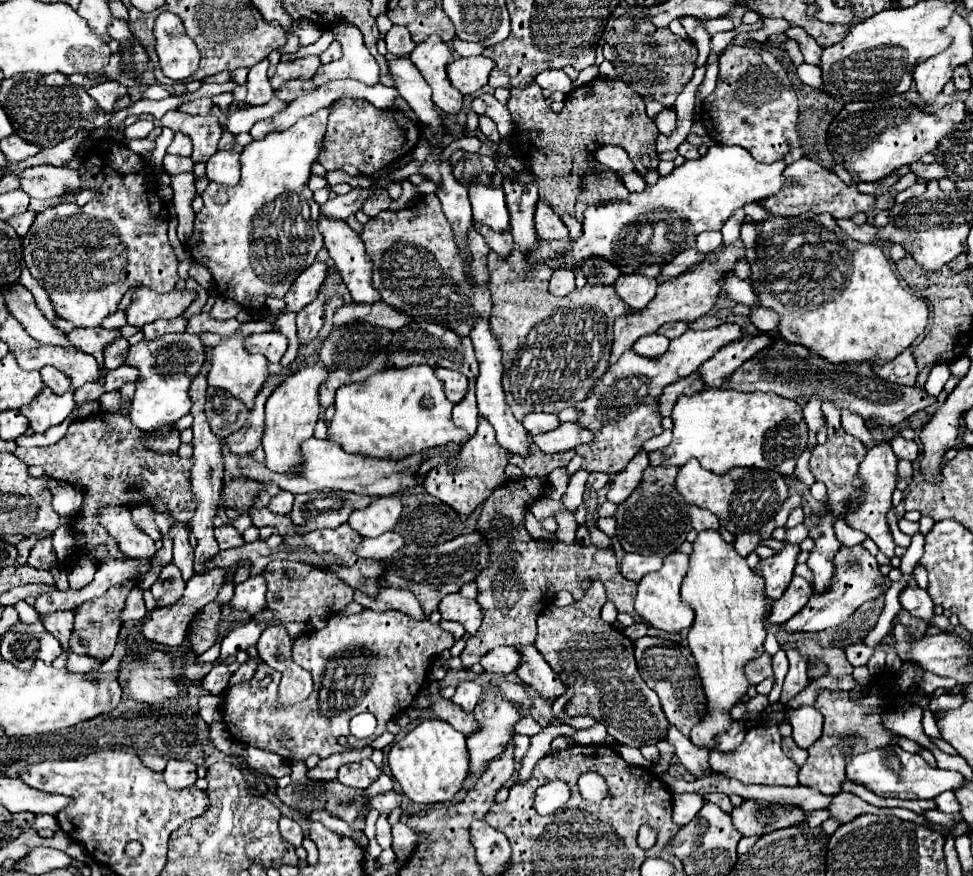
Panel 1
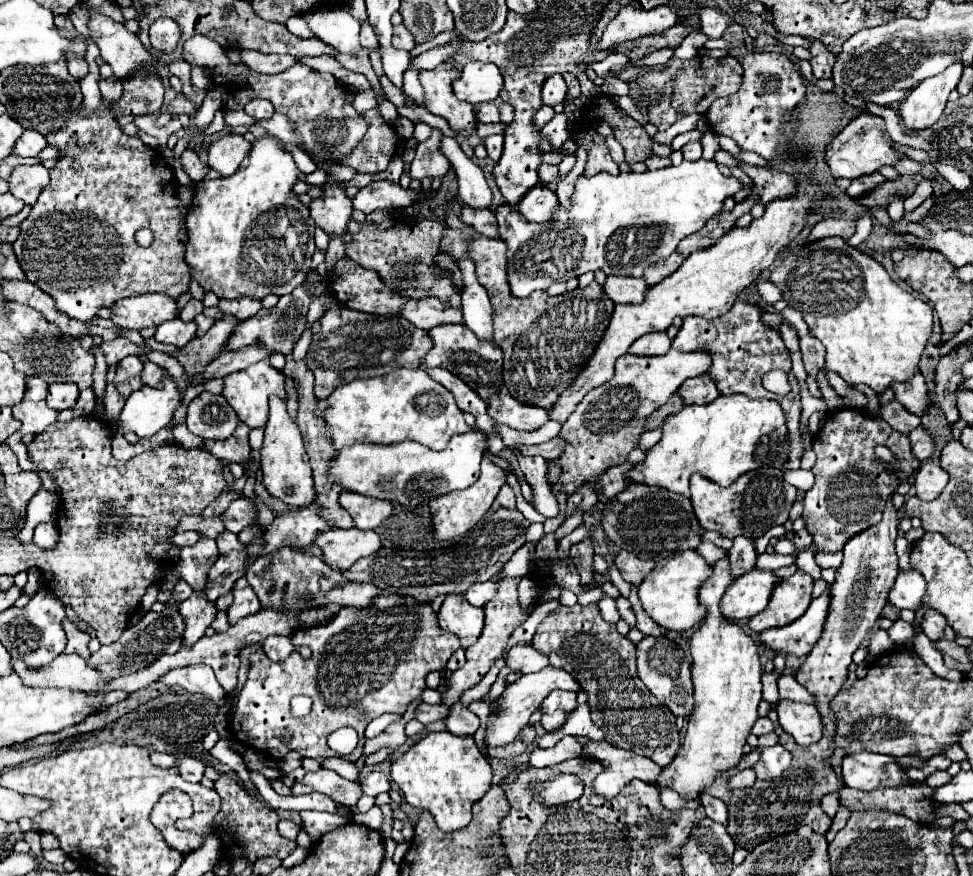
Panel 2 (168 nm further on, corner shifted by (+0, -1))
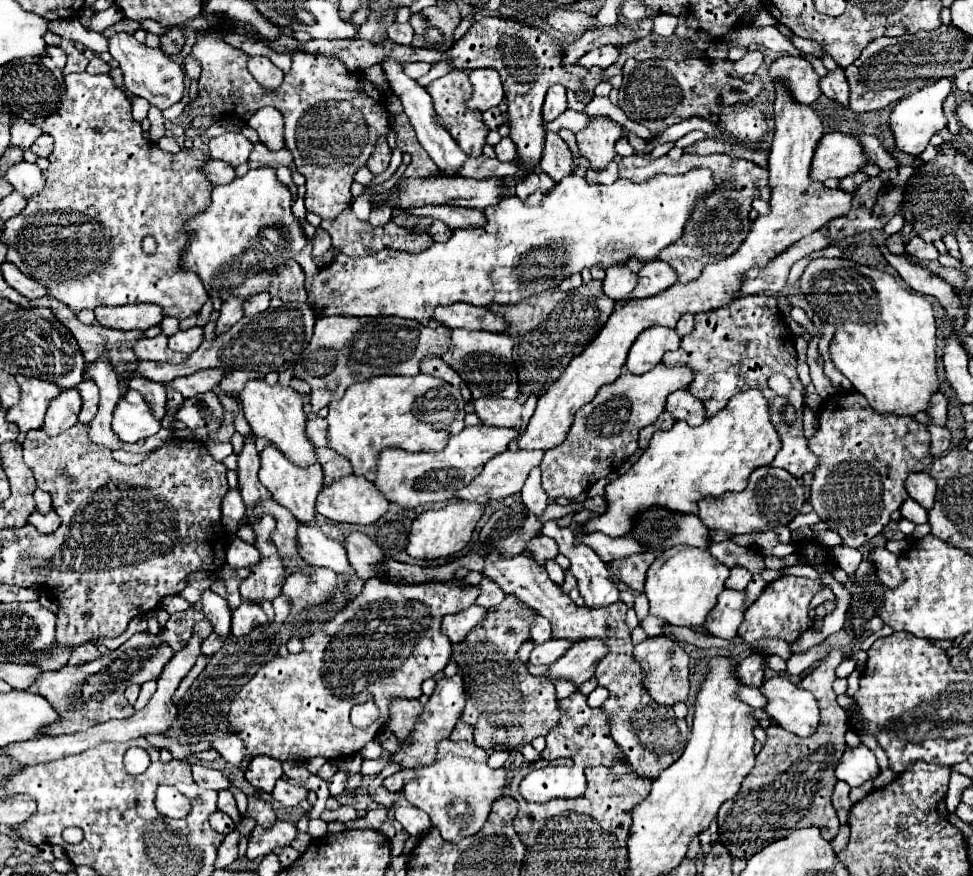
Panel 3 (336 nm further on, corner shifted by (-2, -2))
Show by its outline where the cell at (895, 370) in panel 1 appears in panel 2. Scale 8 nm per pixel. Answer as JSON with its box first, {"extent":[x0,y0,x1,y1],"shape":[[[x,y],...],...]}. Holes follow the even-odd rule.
{"extent":[893,373,933,415],"shape":[[[917,373],[911,381],[905,381],[905,383],[895,383],[893,385],[893,393],[895,393],[895,399],[899,403],[903,403],[903,407],[915,415],[925,415],[929,411],[929,407],[933,405],[931,399],[929,399],[929,389],[923,381],[923,375]]]}

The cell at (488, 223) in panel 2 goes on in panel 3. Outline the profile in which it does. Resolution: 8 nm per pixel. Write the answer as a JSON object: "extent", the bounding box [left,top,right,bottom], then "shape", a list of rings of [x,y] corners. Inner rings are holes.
{"extent":[407,206,485,230],"shape":[[[423,206],[423,208],[411,208],[407,210],[415,216],[429,216],[435,220],[445,222],[451,230],[455,228],[469,228],[469,226],[485,226],[485,214],[483,210],[475,208],[461,208],[461,206]]]}

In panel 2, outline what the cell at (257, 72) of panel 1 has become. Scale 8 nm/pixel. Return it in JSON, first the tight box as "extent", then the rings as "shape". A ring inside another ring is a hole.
{"extent":[245,99,275,121],"shape":[[[253,99],[253,101],[249,101],[245,105],[245,113],[251,115],[255,121],[263,121],[263,119],[271,119],[273,113],[275,113],[275,109],[265,99]]]}

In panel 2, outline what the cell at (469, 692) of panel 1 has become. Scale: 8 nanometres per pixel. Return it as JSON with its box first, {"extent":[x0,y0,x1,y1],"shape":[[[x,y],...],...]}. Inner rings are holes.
{"extent":[447,703,479,737],"shape":[[[455,703],[447,717],[447,731],[455,733],[457,737],[469,737],[477,729],[479,729],[479,717],[469,709],[461,707],[461,703]]]}

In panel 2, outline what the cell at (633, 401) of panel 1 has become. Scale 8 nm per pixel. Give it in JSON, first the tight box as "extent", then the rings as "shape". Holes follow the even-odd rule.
{"extent":[551,349,709,497],"shape":[[[671,349],[661,357],[619,357],[613,379],[589,391],[561,427],[559,437],[565,439],[565,451],[553,461],[555,465],[561,465],[561,477],[551,485],[551,491],[563,491],[571,497],[587,477],[599,477],[609,467],[625,463],[627,455],[639,445],[639,437],[645,431],[645,419],[665,405],[685,379],[703,375],[709,365],[709,353],[705,351],[681,353]]]}

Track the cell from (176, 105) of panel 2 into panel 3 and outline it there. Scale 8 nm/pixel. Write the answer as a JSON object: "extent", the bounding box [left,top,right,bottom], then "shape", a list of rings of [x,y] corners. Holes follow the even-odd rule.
{"extent":[109,32,183,110],"shape":[[[119,32],[109,38],[109,54],[119,62],[125,86],[131,94],[145,98],[153,106],[161,106],[161,110],[177,104],[183,98],[183,66],[163,54],[163,50],[137,42],[129,32]]]}

